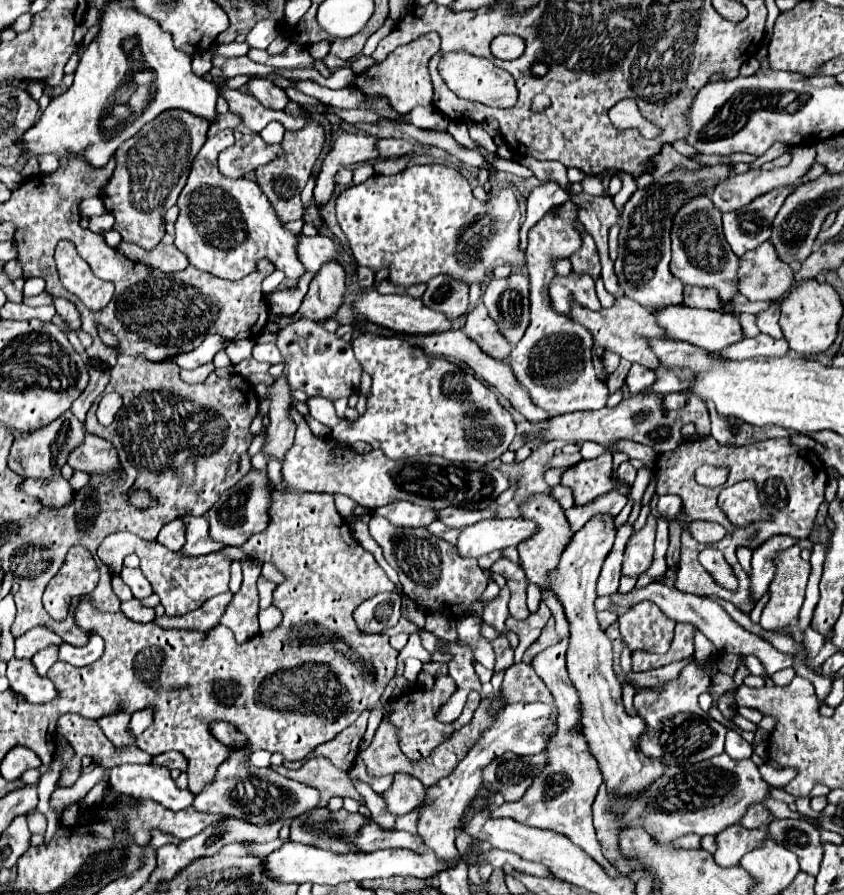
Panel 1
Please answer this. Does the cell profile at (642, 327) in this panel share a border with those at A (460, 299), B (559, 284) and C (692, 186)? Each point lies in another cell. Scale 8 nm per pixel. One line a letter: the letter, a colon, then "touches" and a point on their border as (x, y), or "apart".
A: apart
B: touches (583, 307)
C: touches (636, 301)

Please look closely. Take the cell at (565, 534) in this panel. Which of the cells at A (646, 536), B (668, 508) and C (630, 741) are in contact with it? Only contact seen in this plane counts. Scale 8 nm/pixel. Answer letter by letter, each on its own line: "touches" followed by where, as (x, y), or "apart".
A: apart
B: apart
C: touches (552, 590)

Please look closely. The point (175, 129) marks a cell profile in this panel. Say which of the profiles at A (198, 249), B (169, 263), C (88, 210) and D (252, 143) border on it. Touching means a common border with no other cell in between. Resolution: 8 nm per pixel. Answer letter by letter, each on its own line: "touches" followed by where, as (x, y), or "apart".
A: touches (189, 171)
B: touches (140, 245)
C: touches (102, 202)
D: apart

